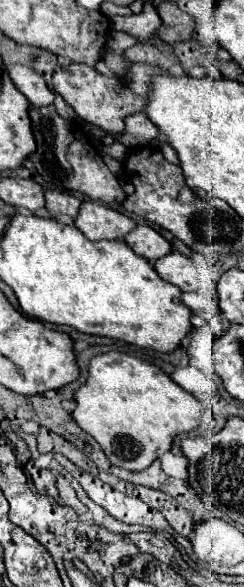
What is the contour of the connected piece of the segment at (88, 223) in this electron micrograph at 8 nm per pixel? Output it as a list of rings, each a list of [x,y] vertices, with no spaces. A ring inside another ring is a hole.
[[[86,200],[76,216],[76,228],[88,240],[122,240],[132,228],[136,228],[136,222],[102,202]]]

